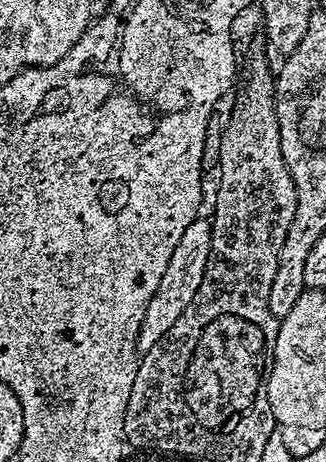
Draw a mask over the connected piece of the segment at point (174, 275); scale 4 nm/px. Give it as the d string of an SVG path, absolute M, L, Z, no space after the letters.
M199 217L184 229L176 249L172 249L172 257L168 260L168 269L164 269L164 277L160 277L160 285L156 285L156 293L152 293L152 301L148 301L148 309L144 311L144 321L138 334L138 349L144 353L180 321L184 309L192 305L192 297L196 297L196 289L200 289L200 281L204 281L204 273L208 269L208 261L212 253L211 220Z

